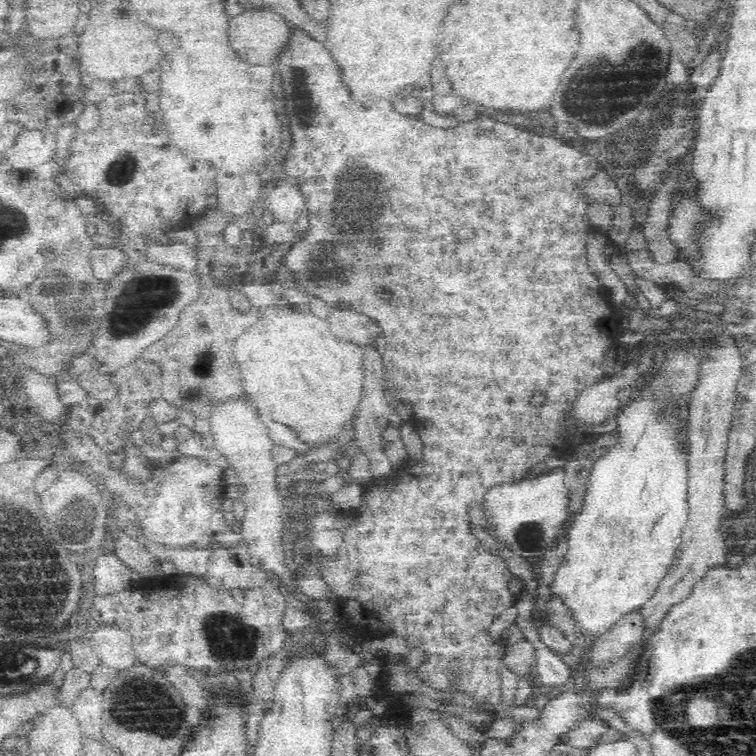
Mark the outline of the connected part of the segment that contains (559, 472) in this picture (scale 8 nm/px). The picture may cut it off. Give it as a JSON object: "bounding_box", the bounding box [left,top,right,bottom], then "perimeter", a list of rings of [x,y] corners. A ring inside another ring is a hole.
{"bounding_box":[482,467,568,558],"perimeter":[[[562,467],[553,468],[546,474],[540,474],[535,478],[522,480],[522,482],[496,484],[484,494],[484,502],[482,502],[484,518],[488,522],[486,530],[488,530],[488,534],[500,538],[514,553],[526,558],[532,558],[532,556],[542,558],[546,550],[554,545],[559,532],[563,529],[562,524],[568,508],[566,493]]]}

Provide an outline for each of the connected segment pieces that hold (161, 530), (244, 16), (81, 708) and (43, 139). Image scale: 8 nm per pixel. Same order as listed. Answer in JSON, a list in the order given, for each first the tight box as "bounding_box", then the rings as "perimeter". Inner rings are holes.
[{"bounding_box":[59,425,225,549],"perimeter":[[[66,425],[59,428],[60,436],[66,444],[66,454],[78,462],[88,464],[92,472],[102,478],[102,484],[112,492],[116,504],[126,504],[136,514],[136,524],[142,526],[147,543],[154,548],[208,549],[215,541],[216,533],[212,530],[211,518],[222,510],[225,498],[225,486],[220,464],[210,464],[196,456],[178,454],[164,468],[152,468],[150,480],[140,481],[124,474],[122,467],[114,468],[108,464],[108,454],[91,434],[72,429]],[[204,540],[209,540],[207,544]]]},{"bounding_box":[228,6,292,64],"perimeter":[[[266,6],[246,10],[228,20],[228,40],[230,48],[248,64],[270,64],[275,61],[277,54],[283,49],[292,28],[281,14]]]},{"bounding_box":[71,686,102,736],"perimeter":[[[85,686],[71,708],[84,736],[102,736],[102,694],[98,690]]]},{"bounding_box":[6,130,54,170],"perimeter":[[[30,130],[16,136],[14,146],[6,152],[6,160],[16,170],[32,170],[54,156],[54,134],[46,132],[46,136],[40,130]]]}]

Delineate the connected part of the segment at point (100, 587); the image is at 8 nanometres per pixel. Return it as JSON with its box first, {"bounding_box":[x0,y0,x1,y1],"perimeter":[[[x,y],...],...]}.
{"bounding_box":[93,551,131,594],"perimeter":[[[113,551],[108,553],[108,556],[96,558],[93,578],[96,584],[96,594],[110,594],[127,587],[131,581],[131,569]]]}

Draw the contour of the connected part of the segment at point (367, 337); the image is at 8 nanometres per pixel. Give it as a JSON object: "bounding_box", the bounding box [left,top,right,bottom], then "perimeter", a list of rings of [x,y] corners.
{"bounding_box":[328,306,380,344],"perimeter":[[[342,306],[332,308],[328,322],[334,336],[342,336],[342,340],[354,340],[358,344],[370,344],[380,332],[370,316]]]}

